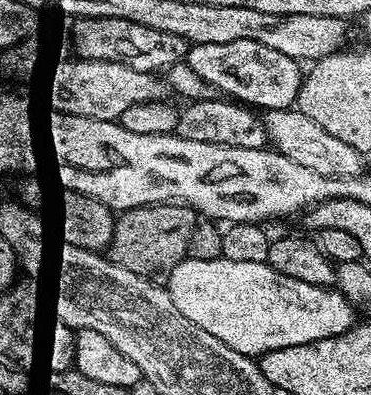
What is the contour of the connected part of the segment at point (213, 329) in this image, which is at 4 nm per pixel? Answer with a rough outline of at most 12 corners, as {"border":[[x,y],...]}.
{"border":[[180,261],[179,312],[232,353],[353,327],[334,287],[270,263]]}

